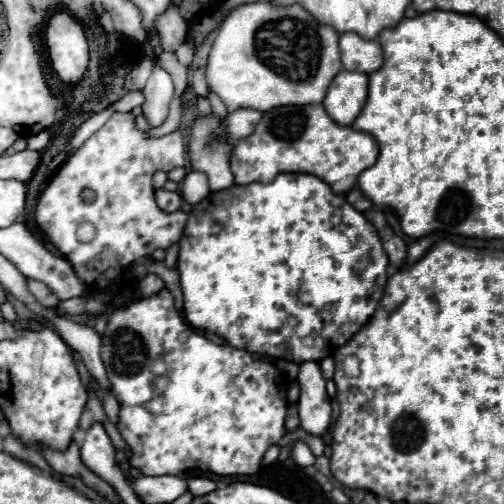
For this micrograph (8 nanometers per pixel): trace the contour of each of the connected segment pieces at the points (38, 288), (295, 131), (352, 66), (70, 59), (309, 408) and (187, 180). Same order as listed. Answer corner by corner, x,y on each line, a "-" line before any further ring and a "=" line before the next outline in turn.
28,279
28,289
34,293
34,297
46,305
46,307
56,307
60,305
60,299
42,283
42,281
34,281
34,279
=
286,105
280,109
270,109
268,113
262,113
260,125
256,125
254,133
236,141
236,149
232,149
232,175
236,185
248,185
254,181
268,183
272,181
278,173
312,173
320,177
322,181
328,181
332,185
334,193
346,195
358,181
358,175
372,167
378,159
378,145
372,135
356,131
352,127
336,125
332,121
322,105
=
342,33
340,35
340,53
342,53
342,65
348,71
358,73
374,73
382,67
384,55
380,49
380,43
362,39
356,33
=
56,9
46,23
44,41
56,77
64,85
78,85
90,63
90,47
82,23
68,11
=
314,361
302,363
298,381
302,387
298,401
300,427
310,435
322,437
330,427
332,407
330,407
330,397
326,393
326,381
322,377
318,363
=
188,171
188,175
182,179
182,199
188,205
198,205
204,197
210,195
210,187
208,187
208,179
204,177
204,173
200,171

